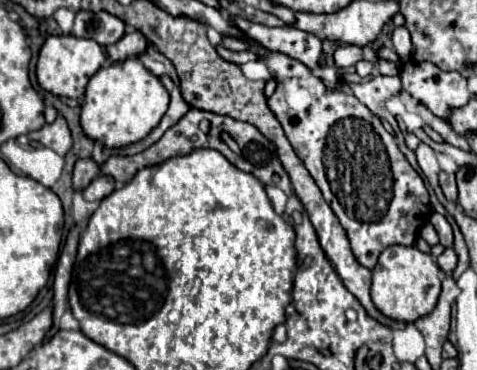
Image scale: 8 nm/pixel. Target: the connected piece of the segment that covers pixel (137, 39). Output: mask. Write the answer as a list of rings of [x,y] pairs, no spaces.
[[[129,31],[129,33],[123,35],[123,39],[119,39],[113,45],[109,45],[107,53],[109,53],[111,61],[117,63],[117,61],[125,61],[129,57],[137,57],[137,55],[145,53],[147,45],[149,43],[147,43],[145,35],[141,35],[139,31]]]

